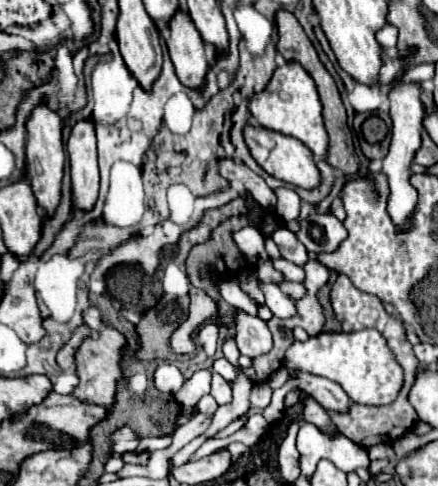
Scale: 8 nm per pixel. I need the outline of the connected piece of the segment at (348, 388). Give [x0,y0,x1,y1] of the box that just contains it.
[285,329,403,405]

